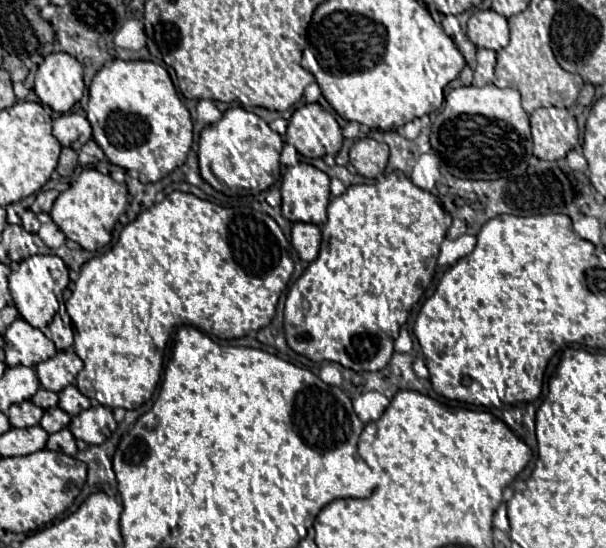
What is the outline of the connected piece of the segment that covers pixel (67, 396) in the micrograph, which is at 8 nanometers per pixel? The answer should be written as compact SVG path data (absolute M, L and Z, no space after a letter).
M67 386L65 390L61 390L59 394L59 406L69 414L69 416L75 416L79 414L81 410L87 410L89 408L89 398L83 396L77 386Z

